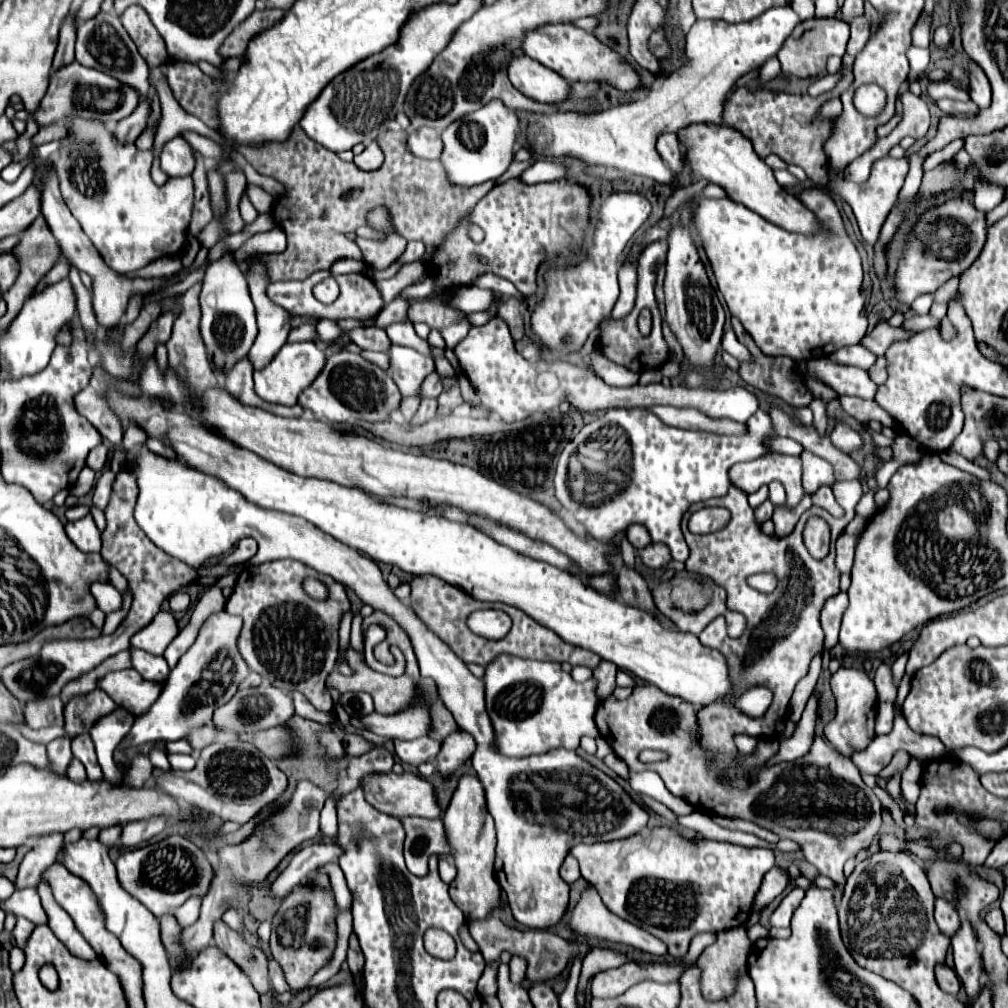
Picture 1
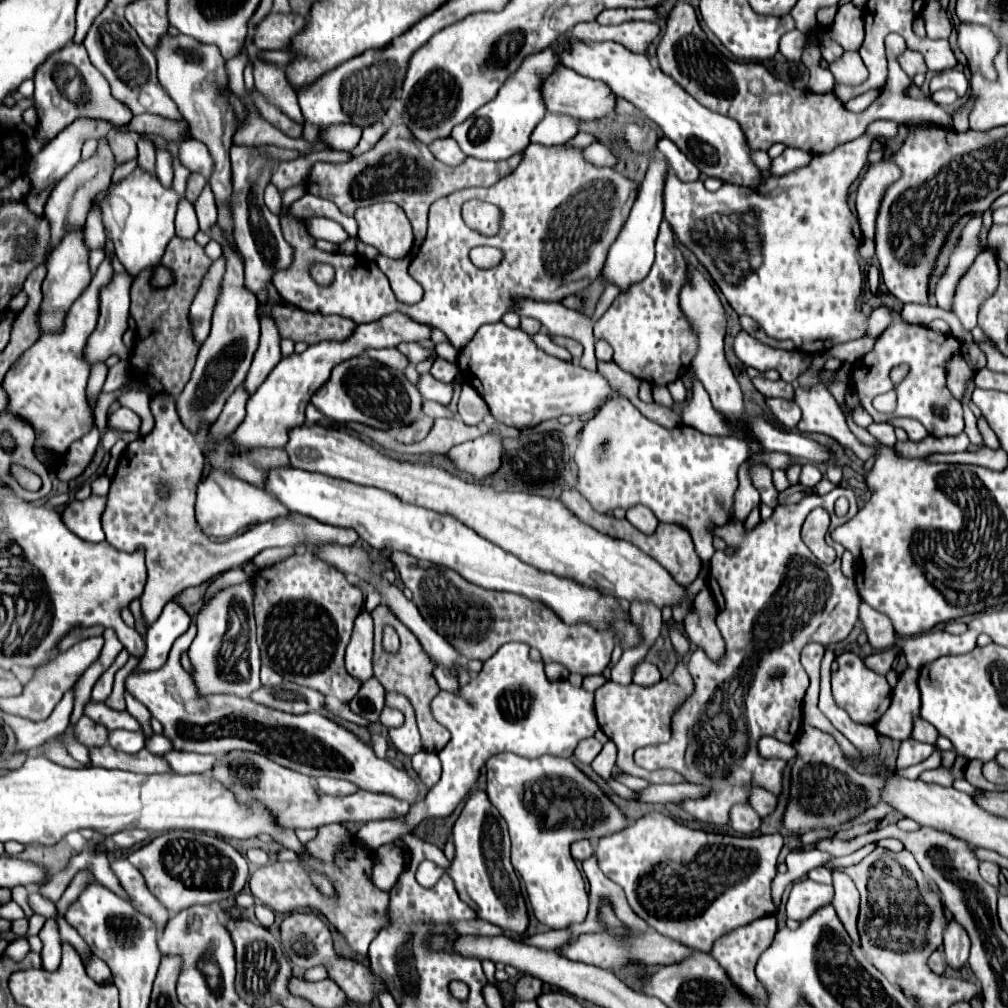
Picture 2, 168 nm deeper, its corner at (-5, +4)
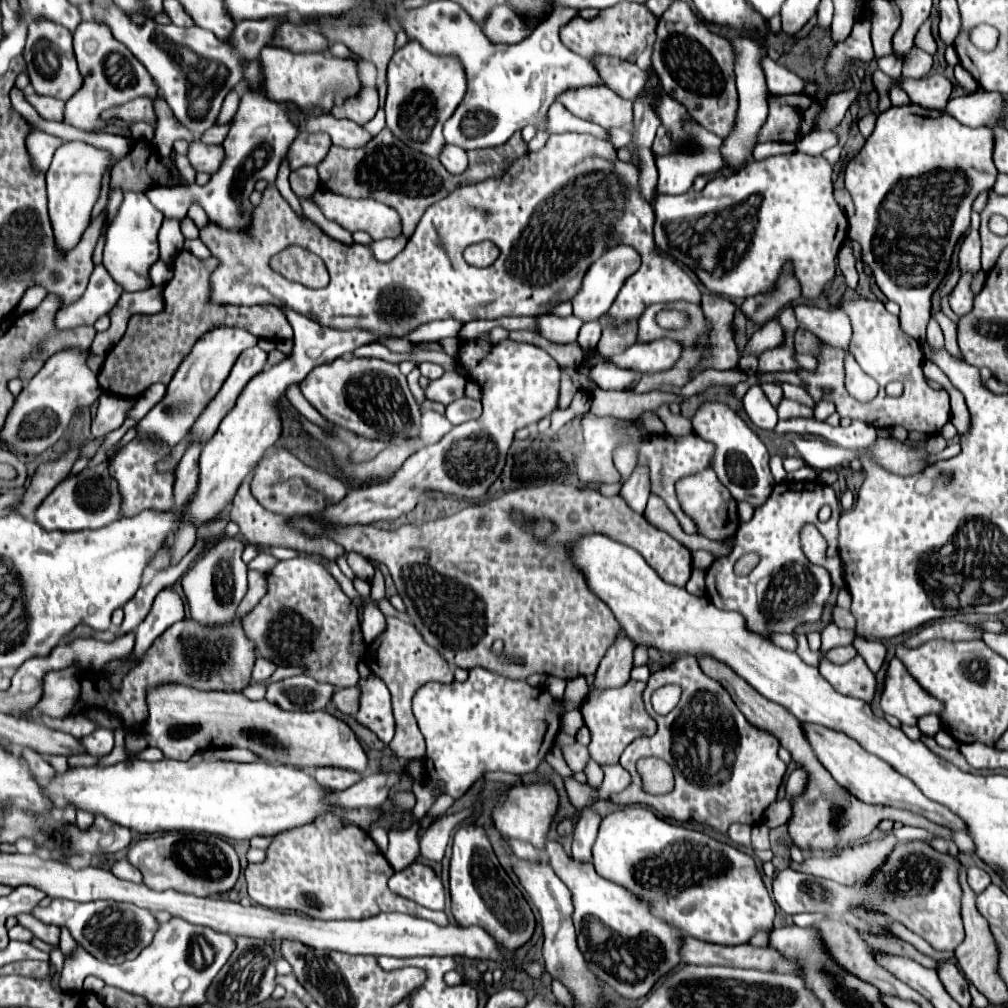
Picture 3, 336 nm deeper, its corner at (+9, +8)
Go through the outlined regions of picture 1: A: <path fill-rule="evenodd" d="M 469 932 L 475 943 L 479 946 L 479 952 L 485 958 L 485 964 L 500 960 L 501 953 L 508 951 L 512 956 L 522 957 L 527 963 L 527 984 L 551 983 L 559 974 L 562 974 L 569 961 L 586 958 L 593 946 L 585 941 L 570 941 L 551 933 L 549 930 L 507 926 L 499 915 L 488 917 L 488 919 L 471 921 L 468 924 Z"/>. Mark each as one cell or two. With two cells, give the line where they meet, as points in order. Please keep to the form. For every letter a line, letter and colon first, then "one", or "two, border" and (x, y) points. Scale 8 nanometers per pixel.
A: one

